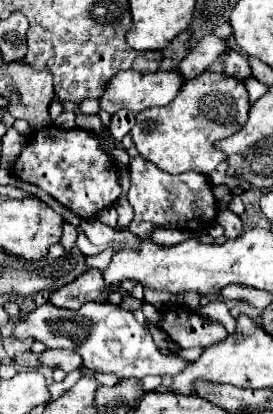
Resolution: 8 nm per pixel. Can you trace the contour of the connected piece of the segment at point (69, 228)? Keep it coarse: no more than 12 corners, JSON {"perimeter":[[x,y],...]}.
{"perimeter":[[63,224],[61,246],[69,252],[77,242],[77,228]]}

